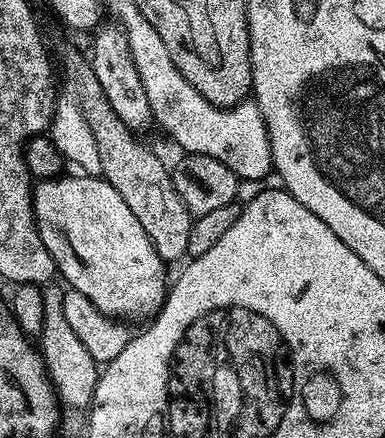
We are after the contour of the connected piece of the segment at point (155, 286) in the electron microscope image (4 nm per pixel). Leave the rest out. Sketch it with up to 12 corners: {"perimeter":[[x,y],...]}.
{"perimeter":[[37,182],[59,278],[103,315],[155,316],[166,260],[114,185]]}

